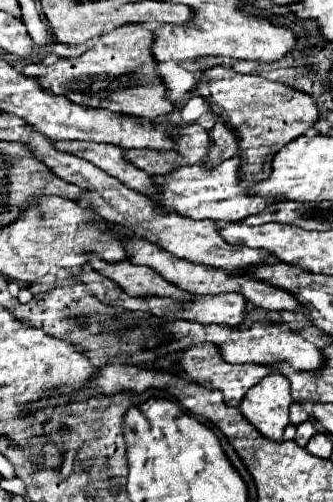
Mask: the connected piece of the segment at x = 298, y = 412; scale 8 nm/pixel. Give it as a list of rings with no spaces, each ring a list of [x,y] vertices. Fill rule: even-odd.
[[[293,403],[291,405],[291,423],[293,425],[299,425],[303,421],[309,419],[309,411],[305,409],[305,405],[299,405],[299,403]]]

